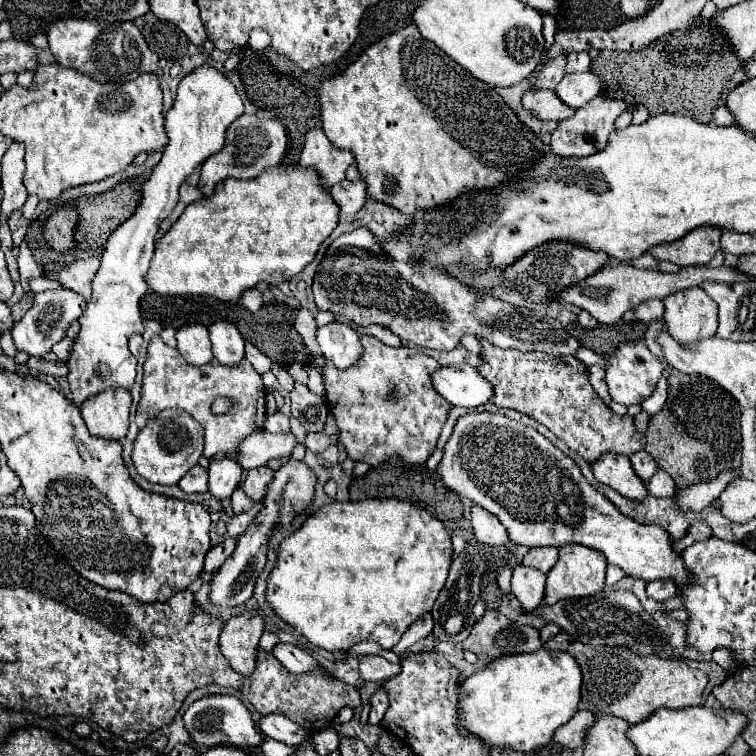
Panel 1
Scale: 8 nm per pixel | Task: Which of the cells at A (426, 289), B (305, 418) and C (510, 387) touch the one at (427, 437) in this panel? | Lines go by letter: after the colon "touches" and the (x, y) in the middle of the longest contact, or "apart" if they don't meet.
A: touches (412, 345)
B: touches (328, 404)
C: apart

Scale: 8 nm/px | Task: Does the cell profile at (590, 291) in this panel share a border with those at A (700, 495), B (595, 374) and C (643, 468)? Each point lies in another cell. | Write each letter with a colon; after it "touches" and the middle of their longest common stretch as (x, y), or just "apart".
A: apart
B: apart
C: apart

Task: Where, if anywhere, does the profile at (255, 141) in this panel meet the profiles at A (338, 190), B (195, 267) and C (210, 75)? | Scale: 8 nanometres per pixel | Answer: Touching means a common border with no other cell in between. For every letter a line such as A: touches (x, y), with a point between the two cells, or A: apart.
A: apart
B: touches (242, 179)
C: touches (224, 139)

